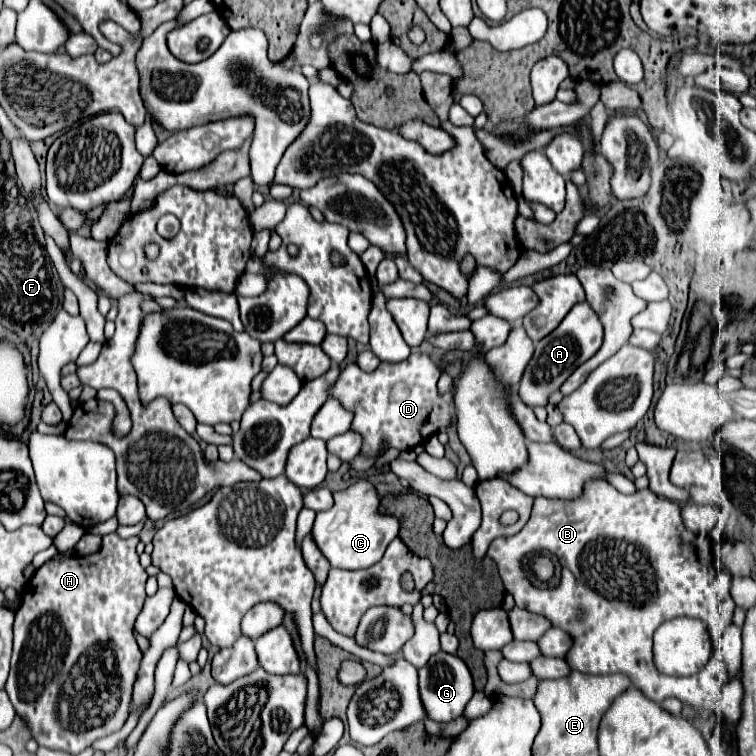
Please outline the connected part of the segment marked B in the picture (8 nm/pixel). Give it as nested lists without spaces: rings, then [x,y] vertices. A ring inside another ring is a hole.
[[[588,482],[586,484],[586,490],[584,490],[584,496],[580,496],[580,500],[574,500],[574,502],[560,502],[560,500],[548,500],[548,498],[534,498],[534,508],[532,508],[532,516],[530,520],[526,522],[526,526],[516,534],[516,536],[510,536],[510,538],[496,538],[490,548],[488,548],[488,556],[498,564],[498,570],[500,570],[500,578],[502,578],[502,584],[506,588],[508,594],[512,594],[514,602],[518,608],[524,608],[524,610],[530,610],[530,612],[536,612],[540,616],[546,616],[552,626],[558,626],[562,630],[566,630],[572,638],[574,638],[574,646],[570,648],[566,660],[568,664],[572,664],[574,670],[580,670],[580,672],[588,672],[588,674],[616,674],[616,672],[624,672],[632,678],[632,684],[650,700],[654,700],[656,704],[660,704],[662,700],[666,698],[678,698],[680,702],[692,706],[700,720],[716,720],[716,728],[718,728],[718,700],[720,700],[720,692],[728,680],[728,672],[726,672],[726,662],[722,658],[722,650],[718,646],[726,626],[732,623],[732,618],[735,610],[735,603],[730,595],[730,587],[732,582],[732,574],[726,566],[722,566],[716,558],[714,558],[711,552],[711,542],[707,541],[709,534],[696,534],[690,532],[684,522],[682,522],[682,516],[680,516],[680,504],[674,502],[674,500],[668,500],[668,498],[660,498],[656,496],[654,492],[650,490],[638,490],[636,494],[622,494],[618,492],[612,484],[608,482]],[[538,552],[550,552],[554,554],[560,564],[562,564],[562,580],[560,584],[554,588],[554,590],[538,590],[534,588],[532,584],[520,584],[522,582],[522,560],[532,556],[532,554],[538,554]],[[678,616],[692,616],[692,618],[698,618],[705,623],[706,628],[710,630],[710,636],[712,636],[712,656],[708,660],[708,664],[698,672],[698,674],[692,674],[692,676],[686,676],[686,678],[678,678],[678,676],[662,676],[658,678],[654,666],[652,666],[652,634],[654,630],[672,620],[672,618],[678,618]]]

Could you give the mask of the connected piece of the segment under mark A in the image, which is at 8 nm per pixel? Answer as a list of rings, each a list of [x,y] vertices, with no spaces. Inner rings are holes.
[[[586,302],[576,304],[576,308],[572,308],[572,312],[568,312],[568,316],[562,320],[562,324],[552,334],[548,334],[546,338],[542,338],[536,344],[534,356],[528,362],[526,372],[520,380],[518,396],[530,408],[548,406],[548,398],[554,392],[558,392],[560,386],[568,380],[568,376],[580,364],[584,364],[590,356],[594,356],[600,346],[602,346],[602,324],[600,324],[598,316],[592,314],[592,308]]]

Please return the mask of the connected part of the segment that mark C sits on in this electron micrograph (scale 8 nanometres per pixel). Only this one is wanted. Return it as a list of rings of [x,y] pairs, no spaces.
[[[366,480],[334,492],[334,506],[326,512],[316,514],[316,522],[312,528],[312,538],[320,552],[328,558],[334,568],[344,570],[360,570],[376,564],[392,538],[400,532],[400,520],[388,514],[378,512],[380,498],[376,489]]]

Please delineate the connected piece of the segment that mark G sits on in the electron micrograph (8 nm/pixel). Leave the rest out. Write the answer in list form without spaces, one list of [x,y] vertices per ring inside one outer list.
[[[438,652],[426,666],[422,666],[418,670],[420,676],[420,696],[426,708],[428,718],[436,720],[436,722],[448,722],[458,718],[468,700],[474,696],[474,680],[472,674],[468,670],[468,666],[464,664],[464,660],[460,660],[454,654],[446,654],[446,652]]]

